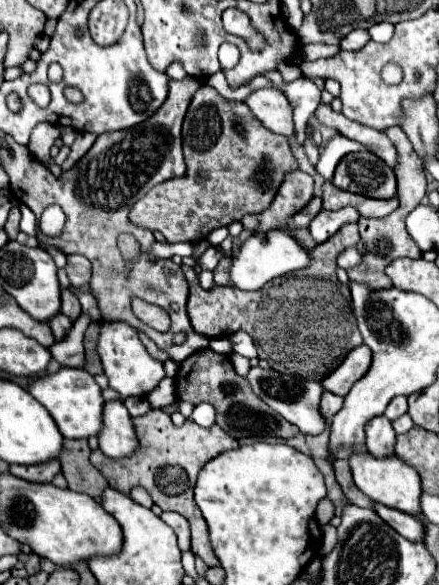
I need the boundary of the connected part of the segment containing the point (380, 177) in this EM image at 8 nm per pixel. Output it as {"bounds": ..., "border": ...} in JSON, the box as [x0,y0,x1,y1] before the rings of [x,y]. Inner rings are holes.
{"bounds":[333,150,397,198],"border":[[[367,150],[347,154],[335,170],[333,184],[369,198],[393,198],[397,194],[393,170]]]}

